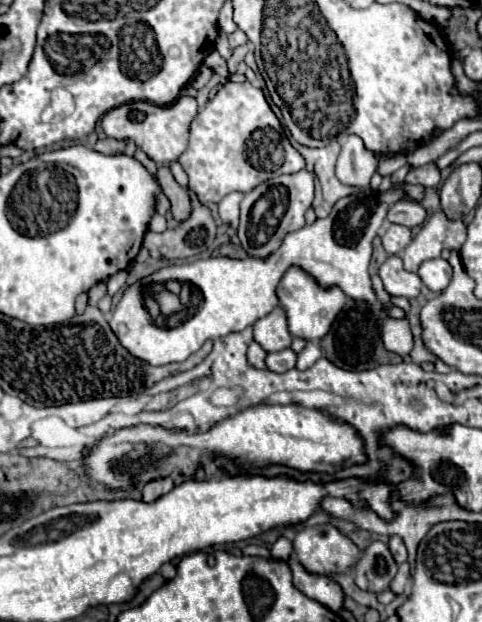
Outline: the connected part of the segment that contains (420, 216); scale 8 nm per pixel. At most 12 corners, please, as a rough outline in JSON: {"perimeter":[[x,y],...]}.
{"perimeter":[[397,201],[387,213],[389,223],[419,227],[427,211],[417,201]]}

